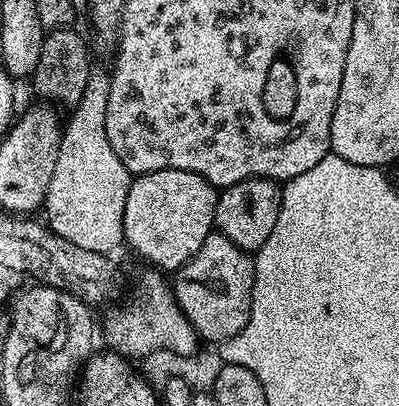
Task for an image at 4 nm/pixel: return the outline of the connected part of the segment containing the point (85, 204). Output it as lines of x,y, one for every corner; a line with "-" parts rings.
92,69
90,78
85,84
85,91
81,94
79,103
73,106
74,112
69,120
64,123
62,141
59,144
56,169
53,170
52,181
46,191
43,214
46,214
47,226
69,242
84,247
94,253
110,255
113,250
124,243
124,212
128,198
129,186
133,176
124,165
113,148
109,145
109,138
105,131
105,108
108,105
110,75
103,69

